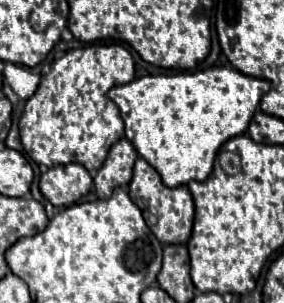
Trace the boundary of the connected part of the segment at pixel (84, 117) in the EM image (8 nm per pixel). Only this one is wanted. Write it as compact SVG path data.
M87 44L83 48L69 50L63 58L55 60L51 70L41 78L37 92L27 100L25 114L19 122L21 144L31 160L45 166L59 166L77 162L83 164L89 172L103 166L109 148L123 136L123 120L115 102L107 98L107 90L117 84L127 84L135 78L133 56L127 48L119 44Z

